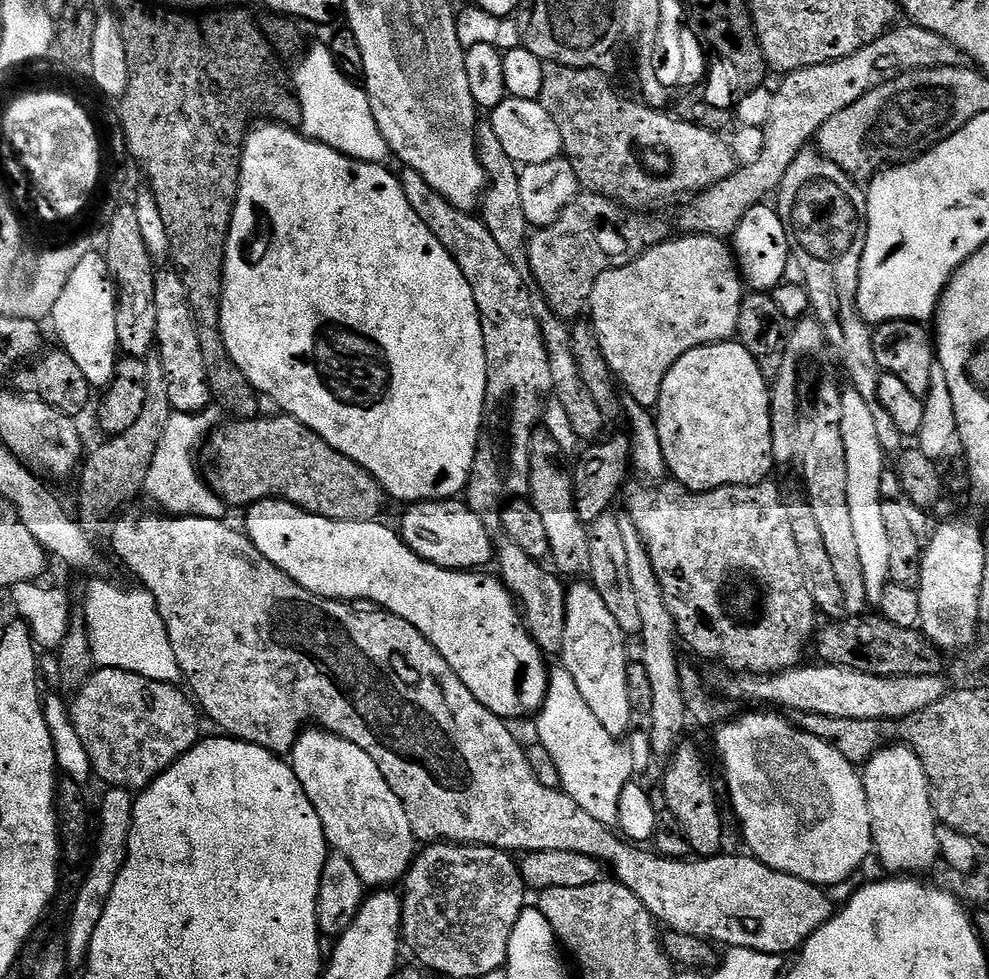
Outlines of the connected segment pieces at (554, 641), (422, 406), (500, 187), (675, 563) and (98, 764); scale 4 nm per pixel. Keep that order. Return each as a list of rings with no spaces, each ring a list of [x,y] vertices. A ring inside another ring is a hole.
[[[504,542],[501,548],[499,545],[494,560],[497,565],[500,563],[498,575],[512,593],[512,598],[523,615],[528,631],[536,637],[540,651],[549,657],[553,656],[552,658],[559,657],[566,630],[565,581],[555,571],[547,572],[541,561],[530,558],[526,550],[522,550],[517,544],[511,542]]]
[[[275,122],[253,127],[244,137],[244,152],[240,155],[240,189],[224,247],[220,333],[230,358],[234,358],[238,370],[246,374],[260,396],[274,398],[281,413],[302,422],[331,448],[358,462],[358,466],[366,469],[384,487],[391,499],[393,496],[403,502],[450,500],[459,497],[468,487],[476,461],[476,447],[480,444],[480,430],[484,427],[488,371],[482,322],[466,274],[458,270],[458,262],[450,258],[442,242],[430,234],[426,222],[414,214],[414,206],[406,202],[399,175],[386,169],[384,164],[367,164],[310,140],[295,128],[285,128]]]
[[[477,123],[476,149],[484,167],[484,173],[488,175],[488,182],[482,197],[483,222],[490,230],[490,234],[494,234],[494,242],[502,246],[502,254],[510,258],[512,265],[521,270],[527,269],[530,225],[526,218],[526,210],[522,210],[520,168],[512,161],[510,154],[506,154],[502,142],[498,142],[498,134],[494,134],[491,123]]]
[[[660,482],[655,486],[644,486],[641,492],[636,492],[629,502],[630,519],[638,530],[650,560],[662,582],[662,594],[666,598],[666,606],[676,623],[676,630],[681,641],[684,640],[700,656],[710,656],[714,660],[724,660],[724,664],[733,673],[754,672],[771,674],[785,672],[787,668],[795,668],[805,659],[804,651],[809,651],[818,631],[816,616],[818,609],[808,582],[808,573],[804,571],[802,554],[798,554],[798,542],[794,542],[794,526],[790,526],[789,505],[784,504],[784,496],[780,488],[773,482],[763,484],[731,484],[728,488],[715,488],[709,492],[692,492],[686,486],[675,482]]]
[[[97,667],[92,677],[73,695],[76,697],[72,700],[70,716],[70,722],[74,730],[78,730],[78,738],[82,738],[82,746],[92,763],[95,779],[105,780],[105,785],[114,788],[143,790],[198,743],[202,733],[197,705],[178,689],[176,684],[158,682],[121,668]]]

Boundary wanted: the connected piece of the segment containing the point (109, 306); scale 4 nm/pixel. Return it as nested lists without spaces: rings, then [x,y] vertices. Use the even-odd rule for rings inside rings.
[[[94,250],[74,266],[70,278],[66,282],[66,290],[62,290],[62,298],[54,302],[54,310],[50,324],[56,327],[56,336],[60,339],[59,347],[74,358],[78,370],[86,374],[86,382],[93,389],[103,390],[114,378],[118,363],[118,322],[116,321],[116,285],[112,283],[112,271],[108,269],[108,257],[103,251]]]

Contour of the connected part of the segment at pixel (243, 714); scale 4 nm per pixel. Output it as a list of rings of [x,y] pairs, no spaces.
[[[125,511],[111,525],[111,527],[113,526],[112,548],[116,551],[117,558],[136,574],[140,579],[137,581],[154,598],[156,609],[160,612],[162,622],[168,631],[174,658],[178,658],[178,666],[183,679],[185,681],[188,679],[188,684],[192,687],[191,695],[194,697],[199,711],[205,717],[208,715],[214,723],[221,724],[225,728],[221,729],[229,737],[245,740],[248,744],[257,744],[268,752],[288,754],[291,753],[296,740],[300,737],[302,729],[307,725],[304,723],[307,720],[313,720],[316,723],[313,725],[319,726],[325,732],[333,732],[335,736],[341,736],[344,740],[354,742],[354,746],[366,750],[366,754],[370,754],[370,758],[374,758],[374,762],[378,766],[378,770],[382,770],[390,790],[394,790],[394,794],[398,794],[398,798],[406,810],[406,818],[410,818],[410,826],[417,841],[484,845],[504,849],[505,852],[511,854],[518,854],[518,852],[527,854],[538,850],[570,850],[574,854],[586,854],[590,858],[600,861],[601,865],[608,867],[609,864],[612,867],[611,875],[620,883],[625,884],[631,892],[638,894],[638,898],[642,898],[642,902],[648,907],[652,916],[656,917],[665,929],[681,932],[687,936],[697,936],[705,942],[724,944],[723,946],[728,948],[749,948],[762,954],[783,957],[784,952],[793,951],[792,953],[795,953],[803,948],[804,943],[825,922],[832,919],[834,915],[832,900],[824,893],[827,891],[819,884],[811,884],[802,878],[782,874],[778,870],[766,866],[751,854],[743,854],[744,856],[721,854],[707,858],[671,860],[655,850],[647,852],[647,847],[621,838],[609,825],[598,822],[598,818],[586,814],[586,810],[582,810],[582,806],[578,806],[578,802],[574,802],[574,798],[570,798],[560,788],[542,786],[542,782],[538,782],[538,778],[534,778],[534,770],[530,770],[525,745],[523,743],[520,745],[516,741],[515,734],[508,729],[511,727],[490,710],[486,710],[486,706],[482,706],[482,702],[478,702],[478,698],[474,698],[474,694],[470,694],[470,690],[466,690],[462,678],[458,678],[458,674],[454,674],[454,670],[448,665],[446,658],[442,658],[442,654],[438,654],[436,647],[422,633],[414,630],[414,626],[410,626],[410,622],[406,622],[406,618],[398,618],[398,614],[390,614],[385,608],[377,608],[375,604],[324,600],[320,596],[310,594],[310,590],[298,586],[298,582],[294,582],[294,578],[290,578],[282,570],[278,570],[278,566],[274,566],[274,562],[262,558],[260,551],[253,546],[252,541],[239,527],[231,528],[224,520],[215,520],[205,516],[168,514],[155,516],[152,512],[130,511]]]

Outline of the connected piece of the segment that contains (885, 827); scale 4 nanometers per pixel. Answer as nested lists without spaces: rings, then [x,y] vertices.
[[[892,742],[874,753],[868,759],[868,763],[863,765],[862,775],[864,778],[864,789],[866,790],[866,802],[870,810],[870,826],[872,827],[872,847],[874,849],[875,859],[880,859],[880,864],[885,868],[888,874],[924,874],[927,868],[932,868],[941,859],[940,854],[940,834],[938,831],[938,821],[936,812],[932,809],[932,785],[928,783],[926,778],[926,770],[922,766],[922,762],[918,758],[918,754],[914,754],[914,750],[907,743]]]

